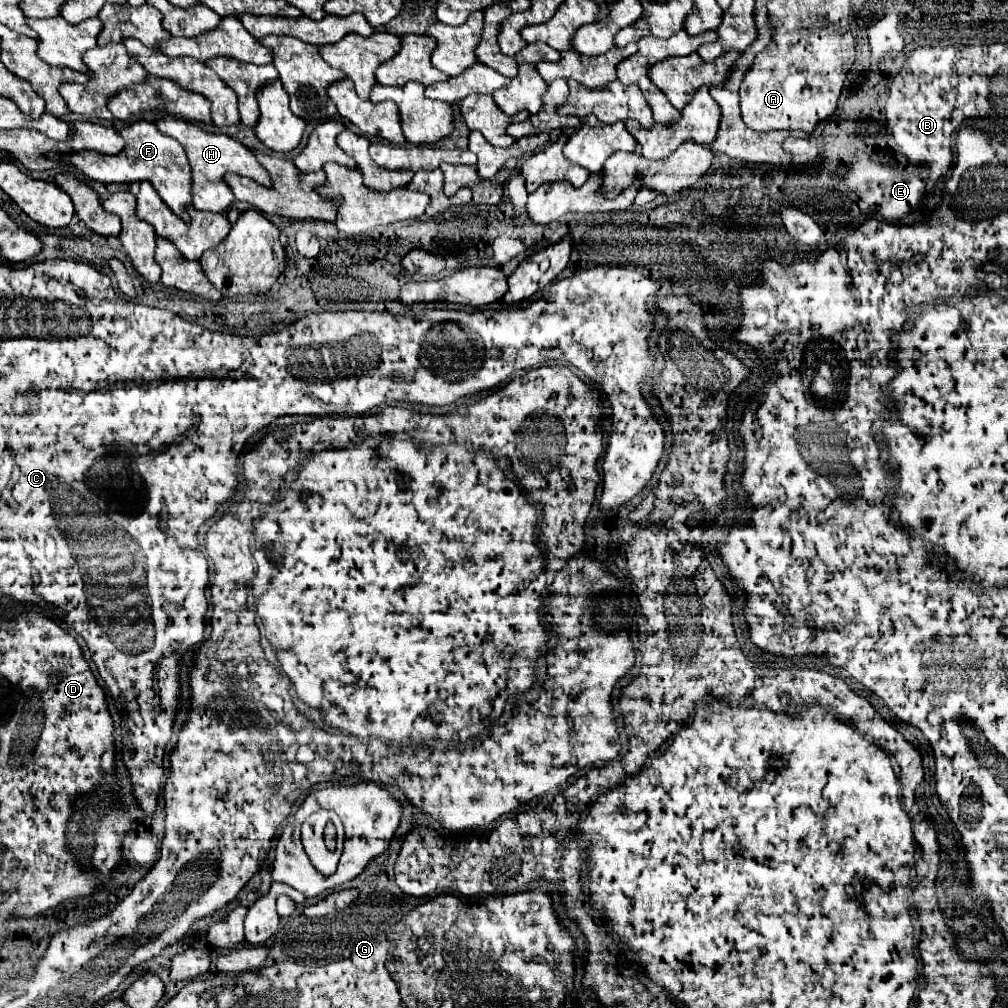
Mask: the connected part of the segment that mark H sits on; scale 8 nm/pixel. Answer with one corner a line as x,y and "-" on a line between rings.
168,116
166,120
156,124
160,132
164,132
166,136
172,136
174,140
178,140
188,156
188,162
192,166
192,206
196,210
204,210
204,212
214,212
214,214
222,214
226,210
230,210
232,202
234,202
234,194
230,190
230,186
224,182
224,174
240,174
246,178
252,178
254,182
262,184
262,186
270,186
272,188
272,180
270,174
264,170
264,166
256,160
256,156
242,146
240,142
232,140
226,134
212,134
212,132
204,132
194,124
188,124
176,116

